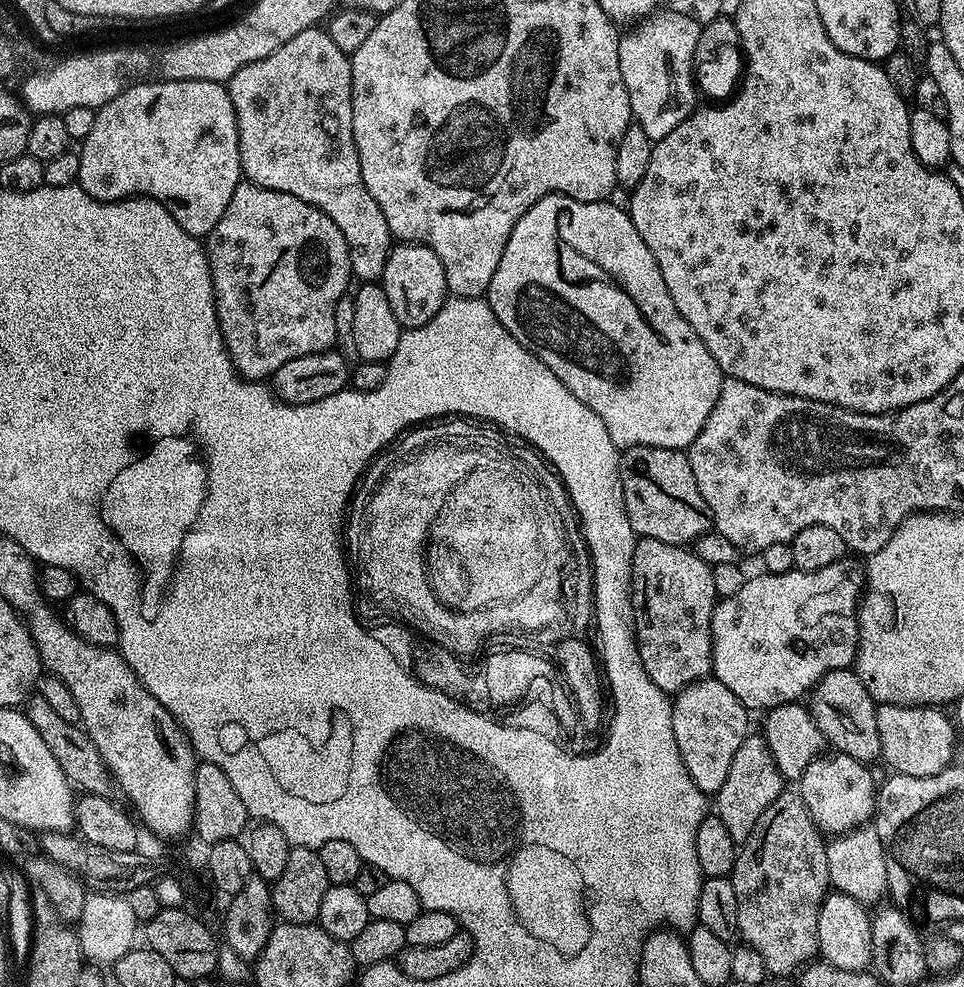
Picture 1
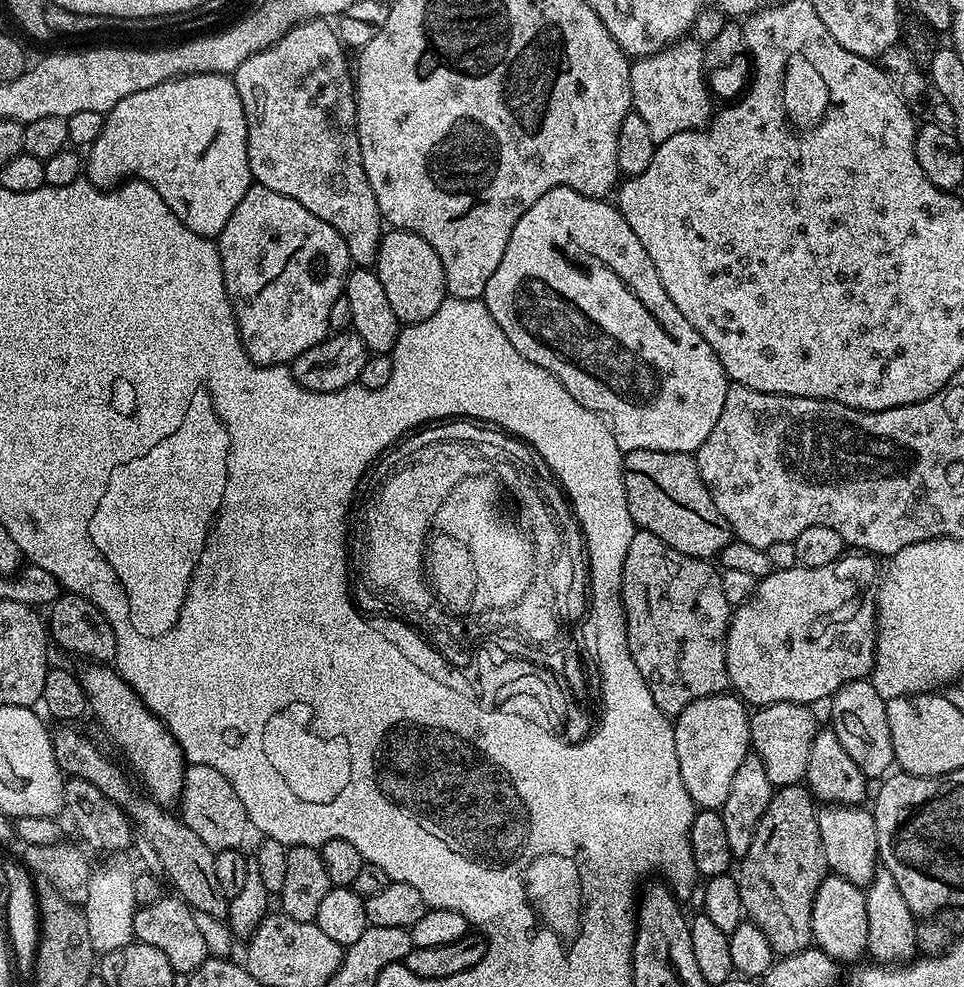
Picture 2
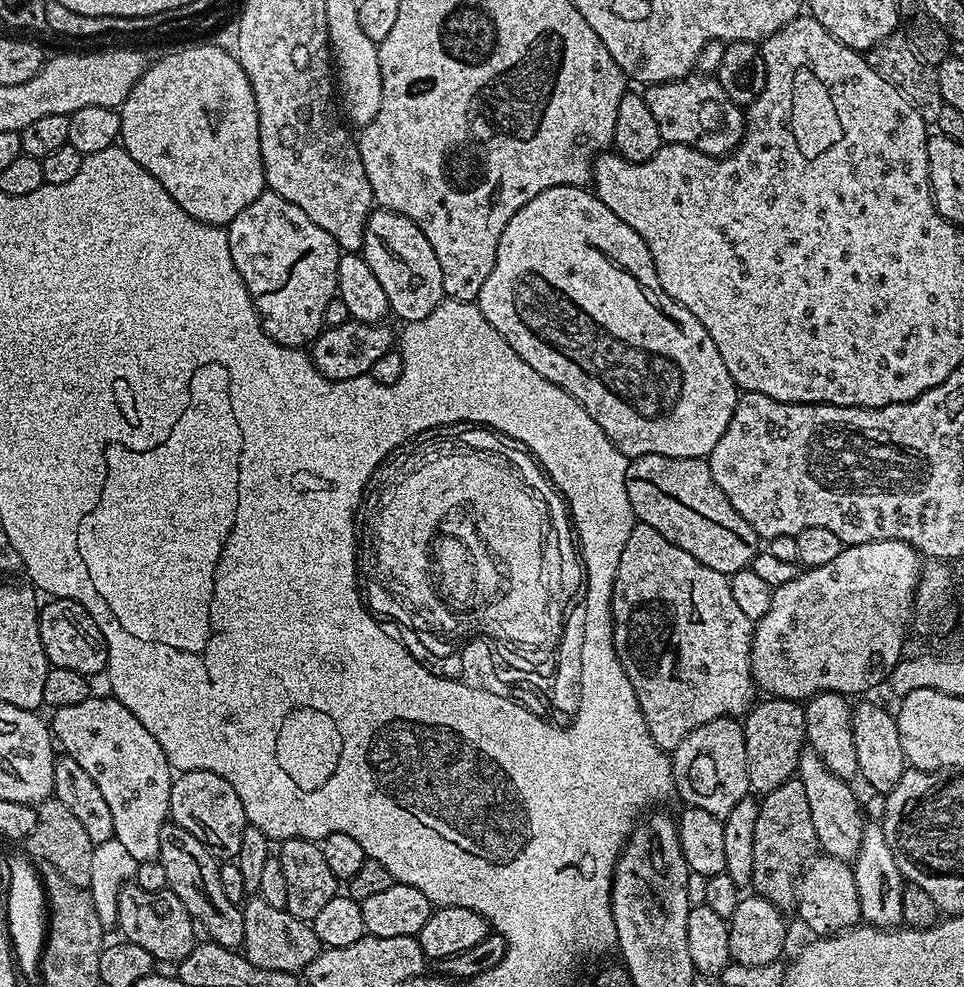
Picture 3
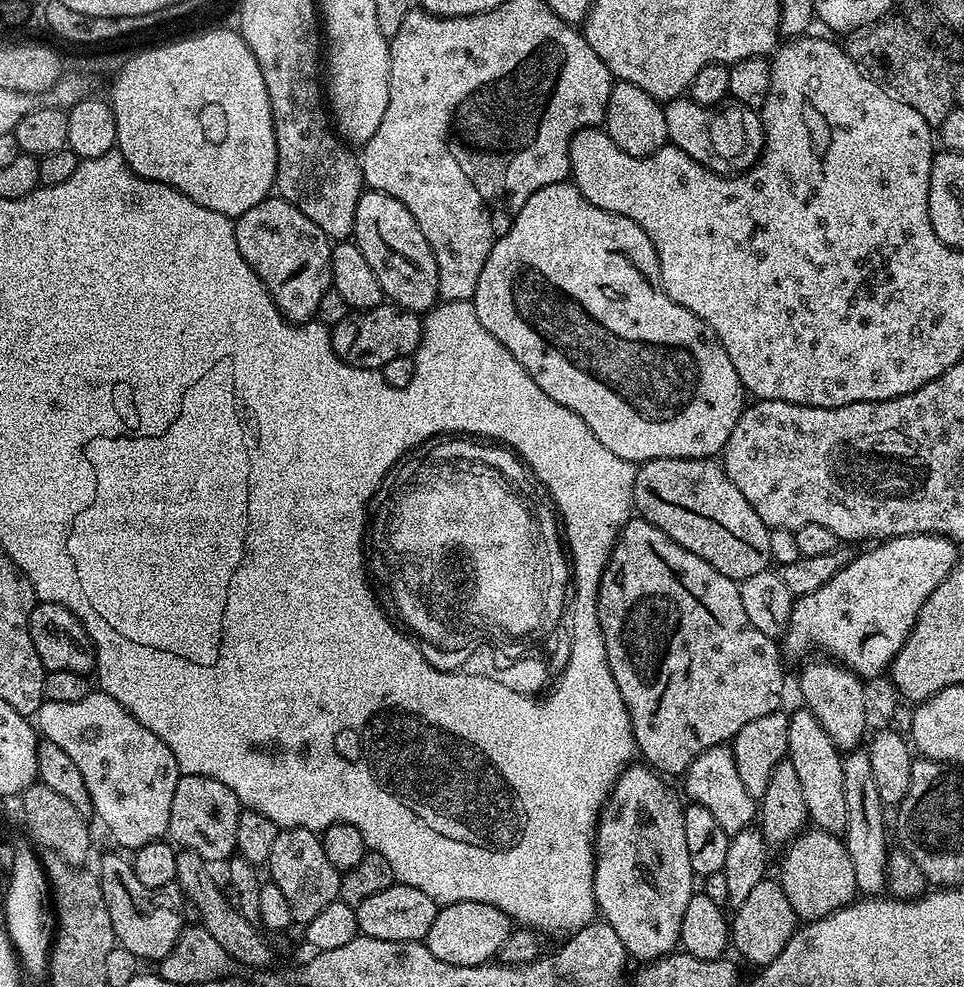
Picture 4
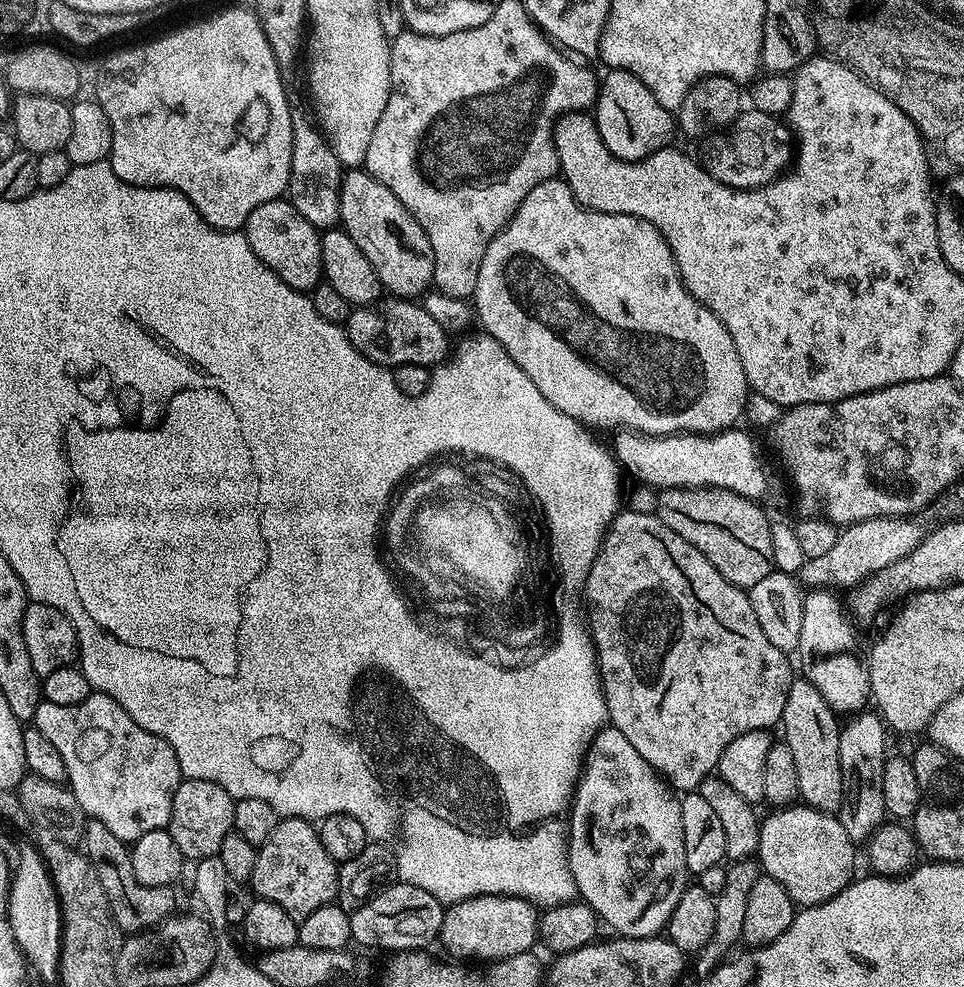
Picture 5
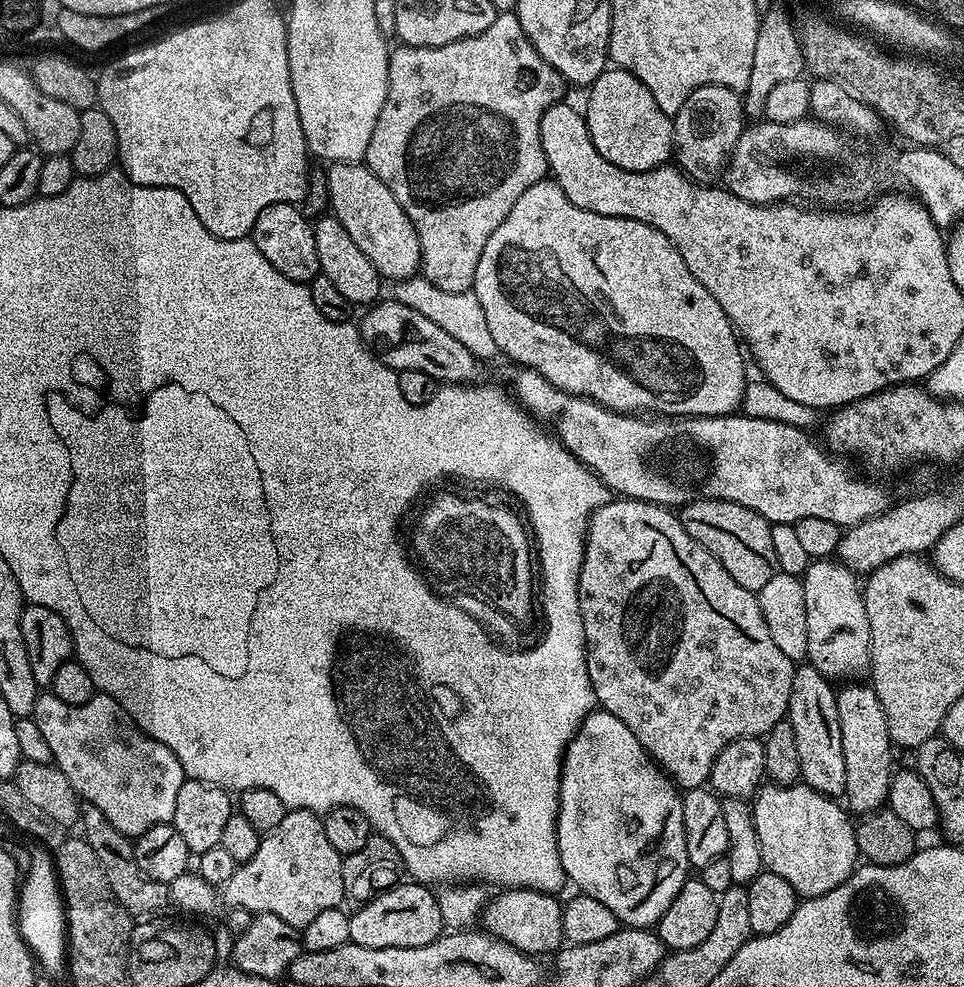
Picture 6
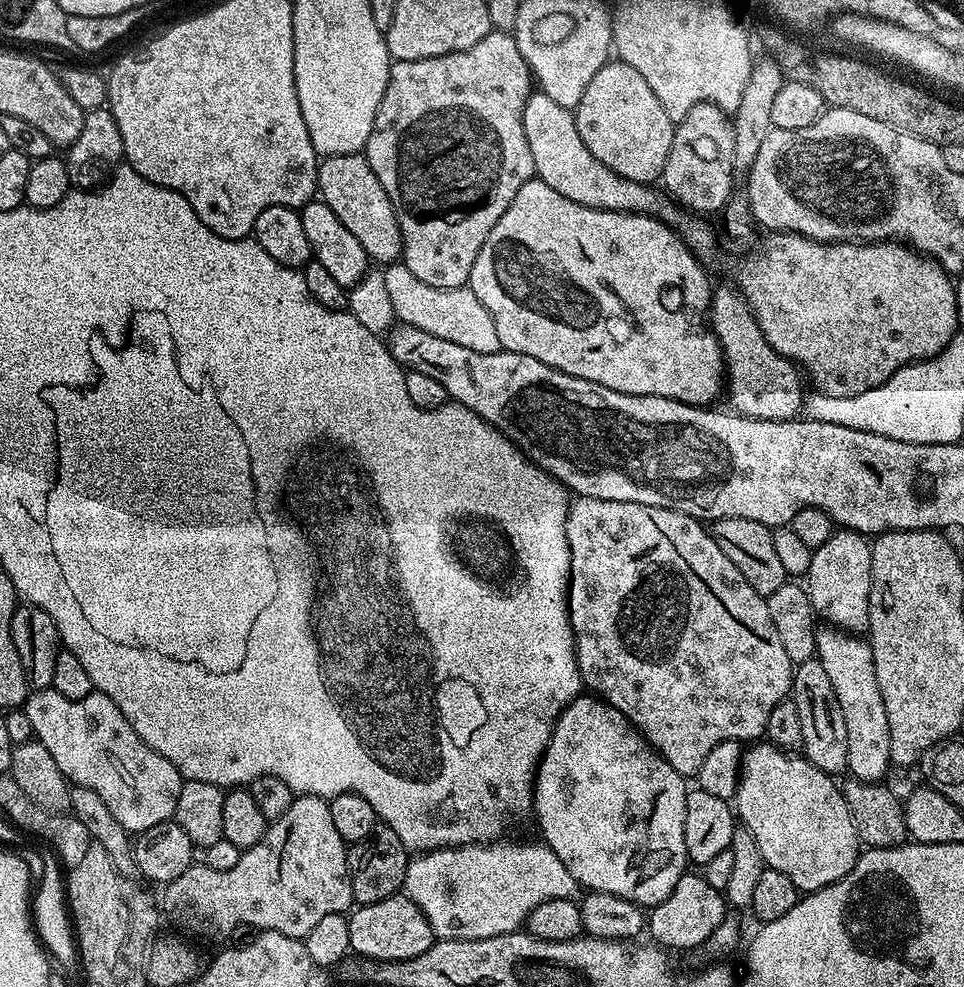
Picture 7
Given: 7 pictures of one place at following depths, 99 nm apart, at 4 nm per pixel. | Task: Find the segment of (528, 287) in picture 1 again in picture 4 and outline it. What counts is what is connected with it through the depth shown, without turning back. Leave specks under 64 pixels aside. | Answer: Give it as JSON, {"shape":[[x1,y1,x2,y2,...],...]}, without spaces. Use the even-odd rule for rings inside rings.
{"shape":[[551,184,542,186,538,194,530,194,526,206,518,210,510,230,494,242,494,250,490,250,490,258,486,258,486,266,482,266,482,275,478,278,478,290,472,295,472,304,476,307,478,322,510,350,510,354,538,382,542,394,554,398,562,406,566,406,610,450,618,454,618,458,633,462,657,460,658,458,686,458,687,460,703,460,723,453,726,442,730,438,730,430,734,430,734,422,746,407,746,389,738,378,738,370,734,370,734,362,730,362,730,354,718,342,718,338,690,310,678,306,664,292,660,281,660,263,658,254,642,226,622,214,614,214,610,210,602,210,594,206,576,189,575,184]]}

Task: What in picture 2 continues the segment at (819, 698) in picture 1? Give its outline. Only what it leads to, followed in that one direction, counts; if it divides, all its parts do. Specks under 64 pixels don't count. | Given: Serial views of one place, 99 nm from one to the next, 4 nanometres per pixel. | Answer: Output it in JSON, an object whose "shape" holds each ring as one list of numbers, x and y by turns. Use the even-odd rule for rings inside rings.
{"shape":[[871,679,855,680,842,686,830,698,832,724,830,731,838,734,838,742,858,762,858,770,869,778,883,777,894,764,894,746,890,742,890,722,886,722,886,701,874,690]]}

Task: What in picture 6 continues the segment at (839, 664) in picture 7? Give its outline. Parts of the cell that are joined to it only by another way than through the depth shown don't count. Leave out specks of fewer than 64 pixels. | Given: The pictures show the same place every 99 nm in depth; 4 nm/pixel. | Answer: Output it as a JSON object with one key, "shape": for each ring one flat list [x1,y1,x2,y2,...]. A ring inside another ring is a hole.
{"shape":[[864,682,845,683,841,687,845,688,836,692,838,730,842,730,842,758,846,762,846,808,857,817,867,816,868,813,885,807,894,775,894,745,886,714,882,710,882,702,878,702,878,694,874,689,867,683,860,683]]}

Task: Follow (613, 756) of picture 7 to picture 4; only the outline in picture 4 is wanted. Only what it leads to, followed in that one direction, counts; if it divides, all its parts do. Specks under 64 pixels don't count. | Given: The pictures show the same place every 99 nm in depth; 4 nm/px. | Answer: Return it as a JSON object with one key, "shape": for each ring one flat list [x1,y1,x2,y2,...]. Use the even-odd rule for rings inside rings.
{"shape":[[648,766,636,767,625,767,620,773,600,812,594,841,594,898,599,915,614,926,629,957,636,962,647,962,668,955,679,945,682,914,686,914,686,902,690,902,694,894,694,873,690,866,690,853,686,851,682,803,668,789,669,781,663,775]]}

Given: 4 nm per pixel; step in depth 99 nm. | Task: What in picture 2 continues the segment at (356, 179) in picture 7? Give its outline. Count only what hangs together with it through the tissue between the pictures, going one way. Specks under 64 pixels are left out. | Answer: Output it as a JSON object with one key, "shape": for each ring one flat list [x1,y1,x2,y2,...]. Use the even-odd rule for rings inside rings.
{"shape":[[385,231,380,238,374,271,378,274,390,307,401,325,417,324,430,318,430,314,434,314,434,310,438,310,438,306,442,306,446,299,442,262,430,242,413,232]]}

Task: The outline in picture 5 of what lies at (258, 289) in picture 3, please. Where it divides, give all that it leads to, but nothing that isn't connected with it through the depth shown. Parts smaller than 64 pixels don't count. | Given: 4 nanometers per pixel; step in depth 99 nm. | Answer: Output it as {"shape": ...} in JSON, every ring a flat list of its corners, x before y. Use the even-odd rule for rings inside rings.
{"shape":[[287,199,271,200,258,206,258,210,250,214,242,231,248,239,250,250,254,250,258,259,270,266,270,270,294,290,308,294,321,283,321,233,310,222,306,222,306,218,302,218,302,214,298,214,298,210]]}

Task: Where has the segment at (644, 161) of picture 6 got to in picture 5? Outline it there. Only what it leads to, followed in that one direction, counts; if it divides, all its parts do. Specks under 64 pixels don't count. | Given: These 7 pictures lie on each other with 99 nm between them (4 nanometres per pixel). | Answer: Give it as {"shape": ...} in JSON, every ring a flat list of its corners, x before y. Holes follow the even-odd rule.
{"shape":[[615,70,607,73,609,76,603,77,602,83,598,88,598,95,594,105,594,119,598,126,598,134,602,134,602,142,606,146,606,150,610,150,610,154,614,154,623,160,644,160,650,154,654,154,659,148,669,147,672,136,672,128,674,132,674,116,669,109,662,106,662,102,658,102,658,98,654,98,654,94,650,94,650,90,646,90,646,86,638,78,634,78,634,74,629,72,617,72]]}

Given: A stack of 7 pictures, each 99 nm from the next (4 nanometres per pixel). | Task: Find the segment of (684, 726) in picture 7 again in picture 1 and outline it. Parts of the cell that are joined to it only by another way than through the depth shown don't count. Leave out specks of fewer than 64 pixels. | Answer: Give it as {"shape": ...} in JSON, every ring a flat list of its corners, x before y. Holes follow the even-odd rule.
{"shape":[[637,539,632,559,632,617,636,620,636,641,648,677,663,692,681,692,687,684,705,679,712,670,712,615,718,597,714,590,712,565,702,562,695,551,679,544]]}

